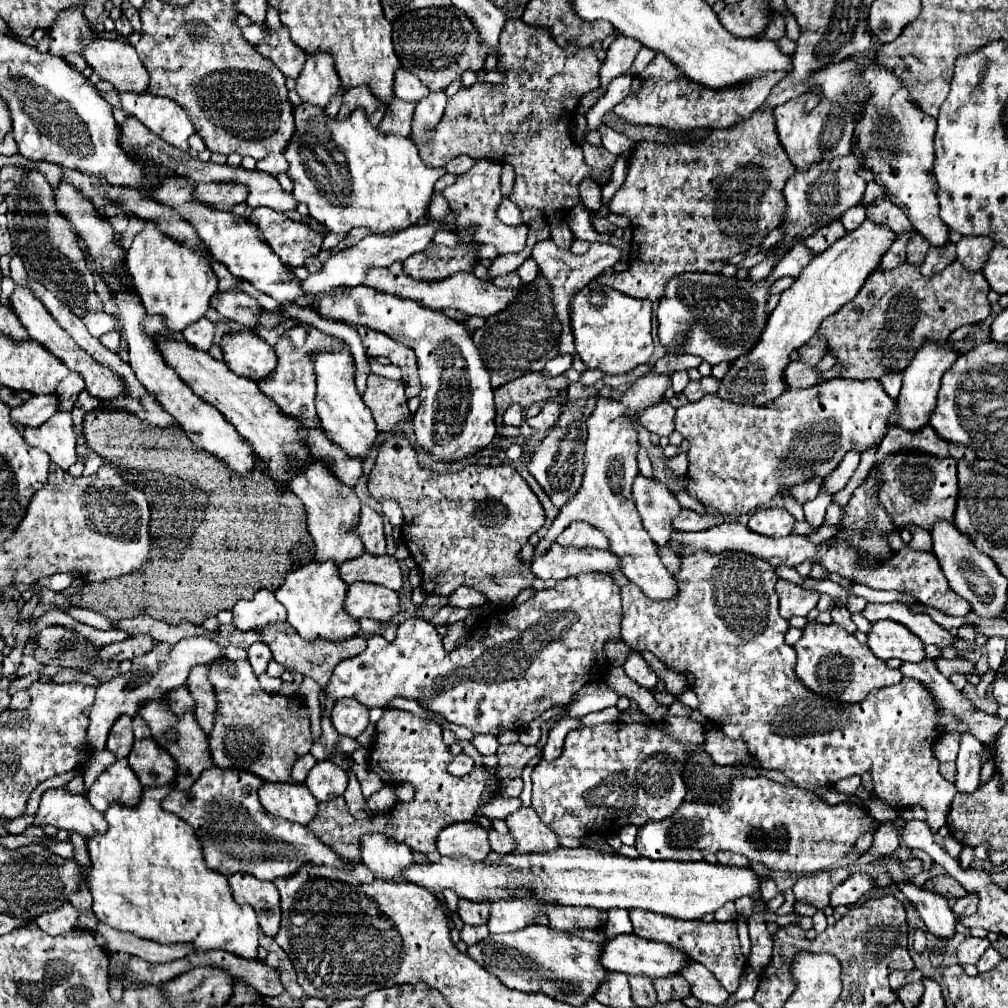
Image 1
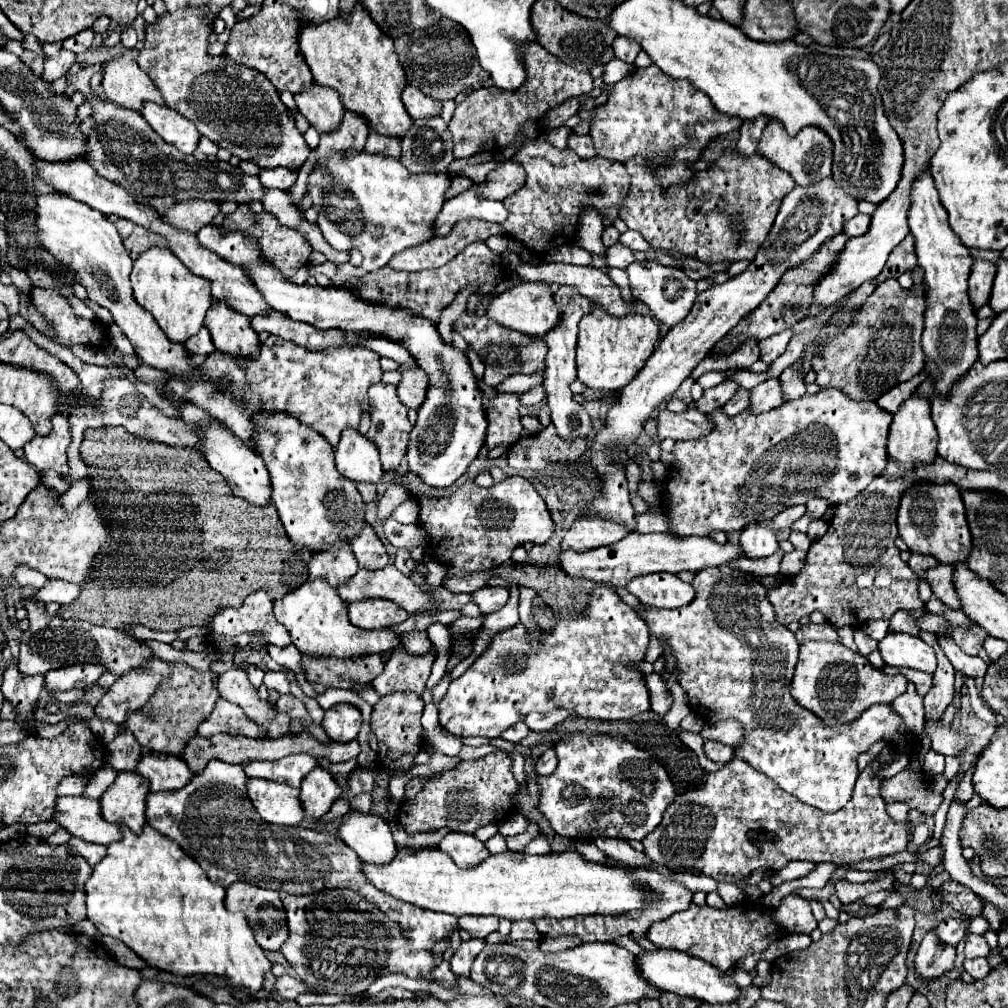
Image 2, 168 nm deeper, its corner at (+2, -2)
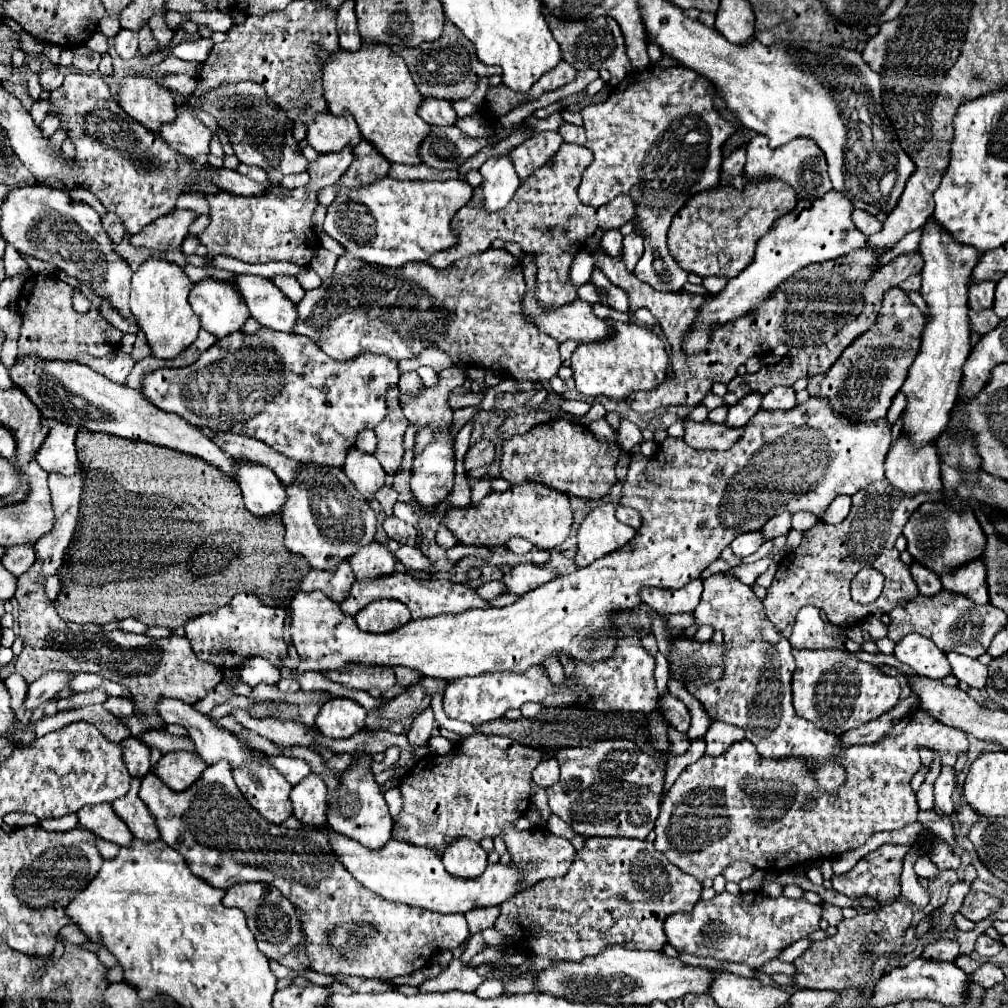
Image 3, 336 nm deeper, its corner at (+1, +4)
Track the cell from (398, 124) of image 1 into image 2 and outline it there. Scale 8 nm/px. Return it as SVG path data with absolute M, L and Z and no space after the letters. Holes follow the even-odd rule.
M371 132L363 150L367 154L383 154L383 156L399 158L399 154L401 154L401 140L389 138L389 136L381 136L377 132Z

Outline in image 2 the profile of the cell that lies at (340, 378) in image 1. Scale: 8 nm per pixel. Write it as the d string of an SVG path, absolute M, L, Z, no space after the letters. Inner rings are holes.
M343 432L341 442L335 448L337 470L353 482L377 484L383 478L379 452L375 444L361 432Z

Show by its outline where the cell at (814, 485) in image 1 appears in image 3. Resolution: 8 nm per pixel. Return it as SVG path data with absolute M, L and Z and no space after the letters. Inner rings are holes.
M778 514L778 516L774 516L774 518L770 518L766 524L764 524L764 528L762 528L762 532L766 532L764 536L766 536L766 540L772 540L772 538L776 538L776 536L780 536L780 534L786 534L786 532L790 532L790 522L792 522L792 516L790 514Z

